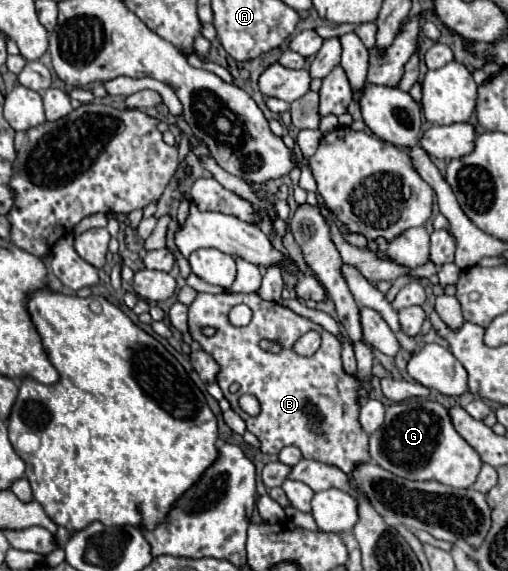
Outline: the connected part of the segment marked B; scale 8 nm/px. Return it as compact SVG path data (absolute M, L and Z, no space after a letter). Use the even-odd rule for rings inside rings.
M228 291L220 293L220 295L198 293L194 303L190 305L190 311L188 311L188 331L190 331L192 339L200 343L202 351L206 351L218 363L218 367L220 367L220 371L216 375L218 385L220 385L224 397L228 399L230 407L244 419L246 429L258 437L262 453L278 455L284 447L294 445L302 451L304 459L316 459L324 465L338 467L346 475L350 475L360 463L372 463L372 457L368 455L368 435L364 435L364 429L360 427L360 421L358 421L360 407L362 407L360 399L364 399L368 395L370 385L360 383L360 379L356 379L356 375L348 375L344 371L342 359L340 359L340 341L332 333L328 333L320 325L296 315L294 311L290 311L284 305L262 299L258 293L244 295L244 293L228 293ZM238 303L246 303L254 311L252 321L246 327L232 327L230 321L228 321L228 311ZM204 325L216 327L216 335L210 337L210 339L204 337L200 333L200 329ZM308 331L318 331L320 337L322 337L322 345L314 355L300 357L292 351L292 345L296 343L298 337L302 337ZM262 339L280 341L284 345L284 351L276 355L276 353L268 353L264 349L260 349L258 343ZM244 393L250 393L250 395L258 397L258 401L262 405L262 413L258 417L250 417L240 409L238 399Z

